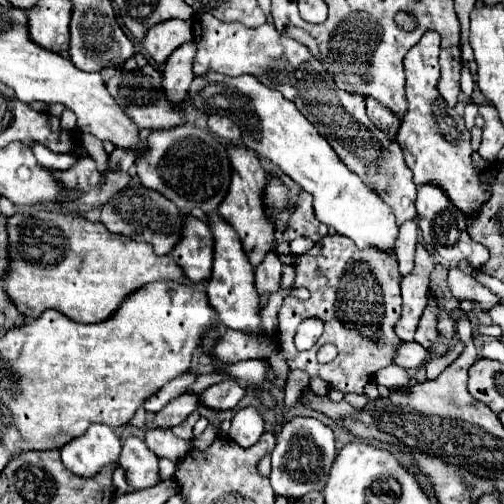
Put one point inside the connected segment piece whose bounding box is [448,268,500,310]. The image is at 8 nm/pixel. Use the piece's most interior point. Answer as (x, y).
(463, 287)

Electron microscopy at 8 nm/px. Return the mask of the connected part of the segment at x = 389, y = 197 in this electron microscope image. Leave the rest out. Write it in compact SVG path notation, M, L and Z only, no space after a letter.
M196 14L192 22L194 40L198 44L194 58L196 76L202 76L210 70L230 76L254 74L266 86L276 88L284 94L284 98L292 100L308 120L320 120L316 124L318 132L326 136L338 158L366 184L370 184L378 196L394 210L398 226L402 226L406 220L416 218L414 202L418 188L412 180L410 168L404 162L402 148L396 140L390 140L388 134L382 134L382 130L370 122L366 114L366 100L360 94L338 90L334 78L330 78L322 62L310 54L308 46L282 36L270 24L246 28L238 22L222 22L210 14Z

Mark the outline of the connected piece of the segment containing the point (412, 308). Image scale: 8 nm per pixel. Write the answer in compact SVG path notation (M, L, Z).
M416 246L416 262L414 270L408 276L402 277L400 282L402 304L402 318L396 324L396 334L410 342L414 340L414 332L418 326L418 320L422 316L422 310L428 302L428 290L430 290L430 274L434 270L434 260L430 254L426 254L424 246Z

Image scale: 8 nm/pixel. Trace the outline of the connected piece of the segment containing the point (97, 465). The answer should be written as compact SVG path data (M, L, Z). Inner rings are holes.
M92 424L86 434L60 448L64 466L80 478L94 478L106 466L118 462L120 450L120 438L106 424Z

